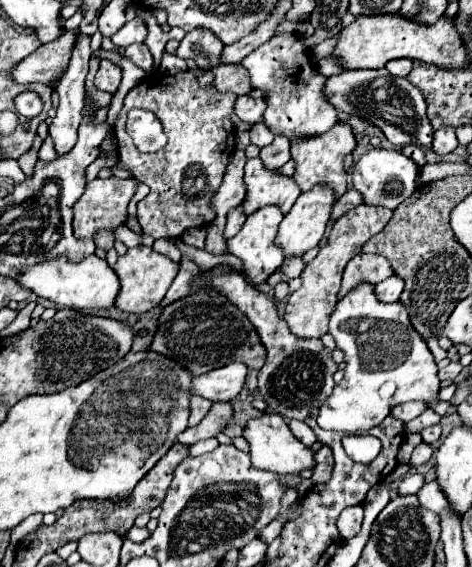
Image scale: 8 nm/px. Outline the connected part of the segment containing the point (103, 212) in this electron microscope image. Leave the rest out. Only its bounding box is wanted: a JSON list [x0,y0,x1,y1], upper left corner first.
[73,176,139,238]

